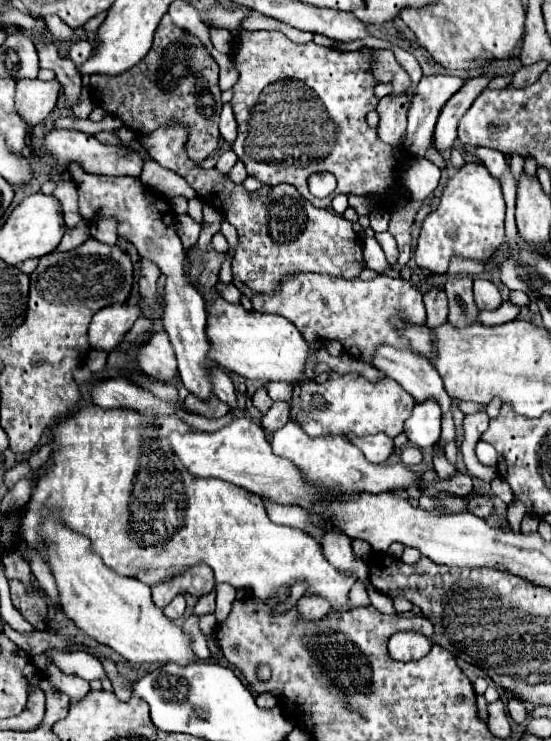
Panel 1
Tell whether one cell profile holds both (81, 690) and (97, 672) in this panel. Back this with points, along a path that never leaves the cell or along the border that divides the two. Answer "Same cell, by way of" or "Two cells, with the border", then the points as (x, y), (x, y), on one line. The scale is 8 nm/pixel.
Two cells, with the border (50, 663), (54, 663), (65, 674), (77, 675), (79, 678), (83, 677), (87, 682), (90, 682)

